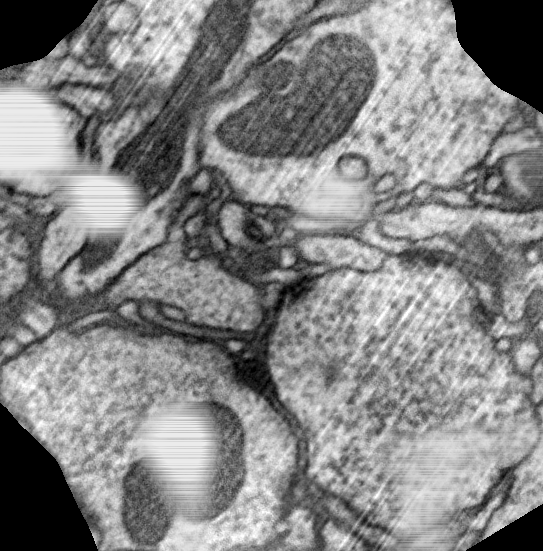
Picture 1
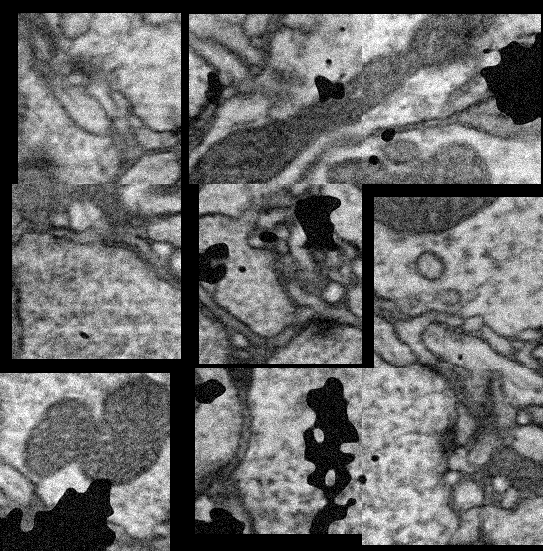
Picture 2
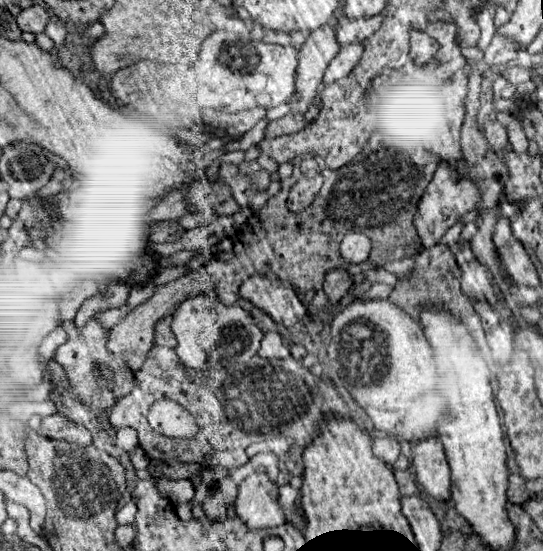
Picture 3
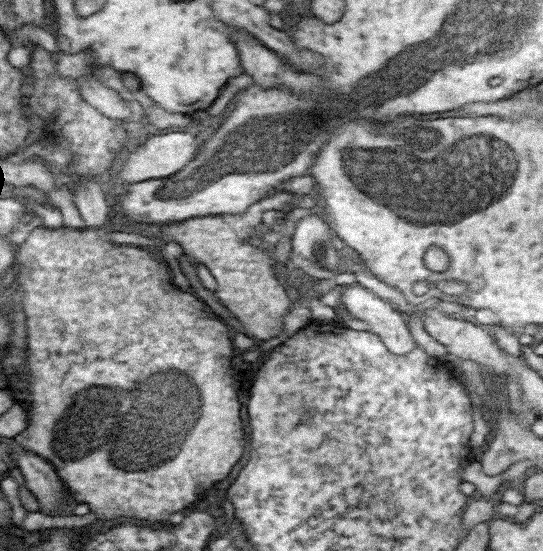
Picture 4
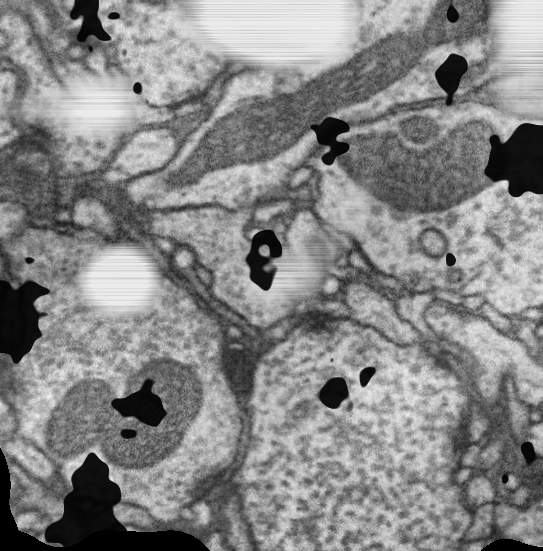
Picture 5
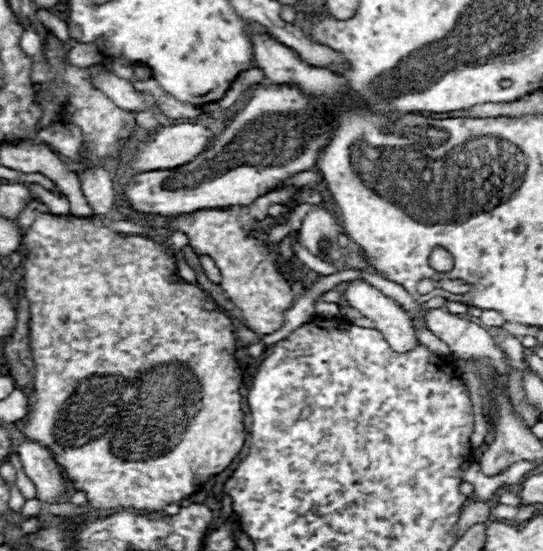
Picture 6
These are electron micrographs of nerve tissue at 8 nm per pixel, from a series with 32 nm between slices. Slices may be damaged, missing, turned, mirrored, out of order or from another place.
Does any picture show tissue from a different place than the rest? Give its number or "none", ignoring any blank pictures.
3

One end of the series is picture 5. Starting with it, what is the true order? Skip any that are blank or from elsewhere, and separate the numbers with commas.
5, 2, 1, 4, 6

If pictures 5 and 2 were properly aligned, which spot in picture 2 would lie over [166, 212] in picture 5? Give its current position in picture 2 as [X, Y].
[162, 215]

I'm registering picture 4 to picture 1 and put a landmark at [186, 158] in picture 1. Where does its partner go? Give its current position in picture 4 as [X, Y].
[305, 158]

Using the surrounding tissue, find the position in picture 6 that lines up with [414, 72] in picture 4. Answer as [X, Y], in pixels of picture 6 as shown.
[426, 71]

